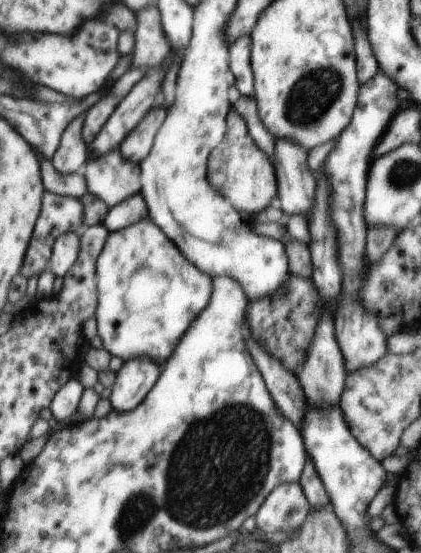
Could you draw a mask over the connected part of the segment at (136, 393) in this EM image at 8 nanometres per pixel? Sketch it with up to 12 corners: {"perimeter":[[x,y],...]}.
{"perimeter":[[148,357],[123,361],[108,397],[126,413],[152,390],[160,366]]}

